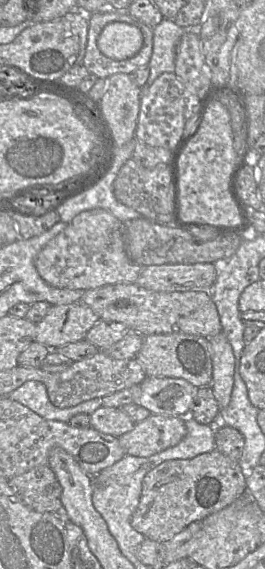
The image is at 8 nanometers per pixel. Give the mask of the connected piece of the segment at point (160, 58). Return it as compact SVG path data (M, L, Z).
M166 19L153 28L153 49L149 61L150 74L144 86L142 93L146 93L154 80L164 72L175 72L175 58L177 47L186 30L177 25L173 19Z

